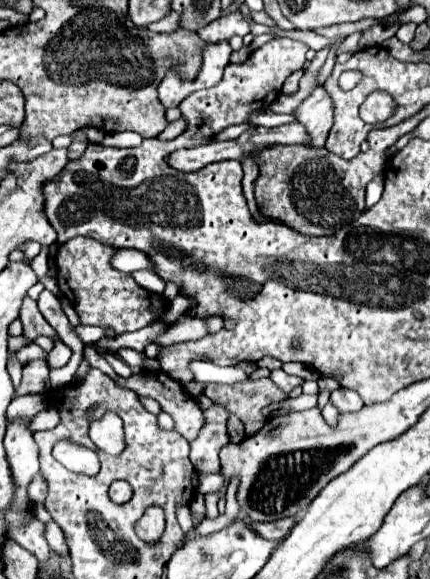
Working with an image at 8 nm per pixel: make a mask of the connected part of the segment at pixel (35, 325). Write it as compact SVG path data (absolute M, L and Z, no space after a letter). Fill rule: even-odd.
M28 295L25 296L23 300L19 319L23 324L23 337L25 337L25 339L34 340L35 337L39 337L39 335L47 335L47 337L51 337L51 339L57 337L55 331L53 331L53 327L51 327L51 325L43 319L43 315L39 313L37 303Z

